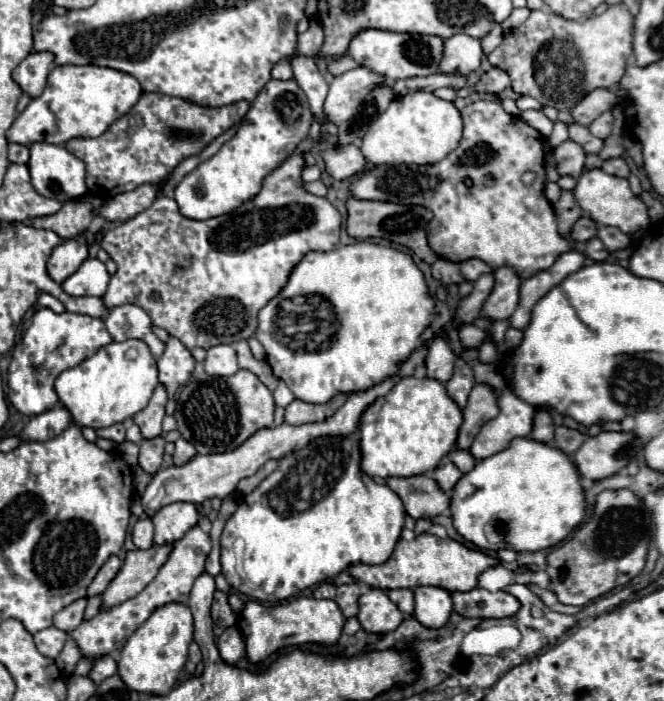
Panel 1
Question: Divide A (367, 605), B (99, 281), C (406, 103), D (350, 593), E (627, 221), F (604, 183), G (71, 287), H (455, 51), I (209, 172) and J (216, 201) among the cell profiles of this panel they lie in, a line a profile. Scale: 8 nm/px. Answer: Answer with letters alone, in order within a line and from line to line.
A
B G
C
D
E F
H
I J

